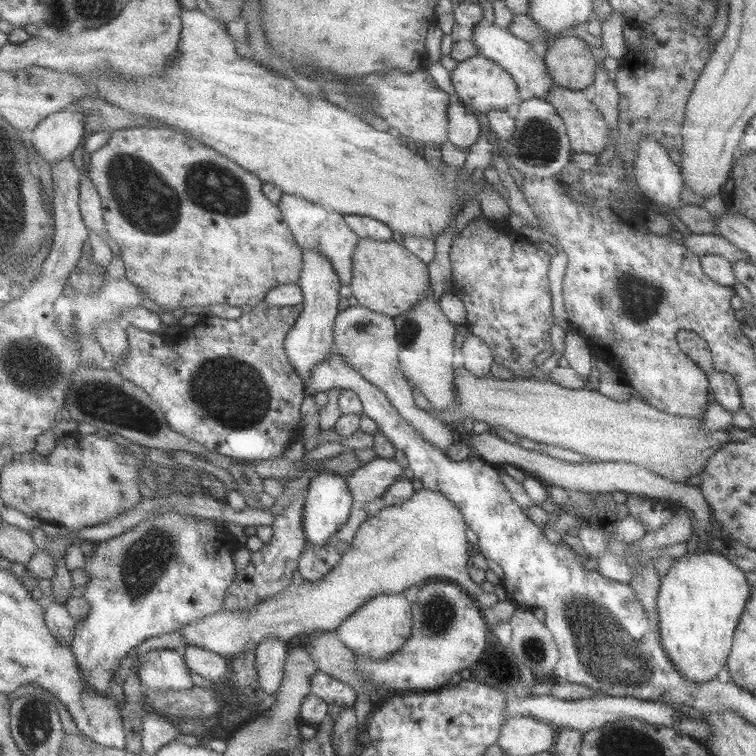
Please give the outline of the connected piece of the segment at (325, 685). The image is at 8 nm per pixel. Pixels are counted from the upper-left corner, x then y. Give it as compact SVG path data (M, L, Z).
M320 671L313 676L313 693L329 705L336 703L338 706L352 707L358 702L359 692L351 684Z

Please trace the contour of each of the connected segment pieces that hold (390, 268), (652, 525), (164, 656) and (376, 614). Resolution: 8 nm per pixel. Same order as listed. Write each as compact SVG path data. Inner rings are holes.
M362 238L355 252L355 280L351 285L353 295L361 305L376 312L392 315L394 318L412 312L428 294L433 281L429 267L419 255L396 240L389 241Z
M634 493L627 496L625 505L628 507L628 515L639 520L646 533L660 530L670 522L676 511L676 506L669 499L641 497Z
M156 649L142 656L138 676L152 690L192 690L196 686L183 650Z
M407 593L380 594L354 613L338 630L341 640L366 659L384 660L402 650L415 632L413 602Z

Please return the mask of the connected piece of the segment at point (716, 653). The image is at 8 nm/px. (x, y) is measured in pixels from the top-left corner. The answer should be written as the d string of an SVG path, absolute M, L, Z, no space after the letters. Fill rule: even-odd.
M729 552L687 554L676 559L668 574L661 580L657 598L657 613L659 614L659 637L671 663L687 677L687 682L708 682L716 679L718 672L726 667L731 653L733 636L741 614L752 592L748 578L733 561Z

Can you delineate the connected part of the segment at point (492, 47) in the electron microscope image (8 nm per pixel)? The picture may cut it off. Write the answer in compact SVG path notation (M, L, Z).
M482 22L473 28L472 41L479 54L496 62L512 75L518 88L524 88L534 96L545 99L551 86L556 85L548 73L544 56L540 56L538 50L527 40L517 37L508 29Z

